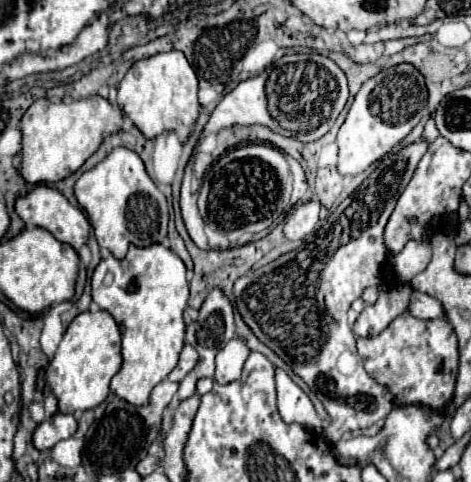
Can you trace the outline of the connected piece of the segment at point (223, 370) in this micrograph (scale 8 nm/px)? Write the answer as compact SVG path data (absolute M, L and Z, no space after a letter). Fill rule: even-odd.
M239 336L231 338L227 342L225 348L221 348L217 352L217 370L215 370L215 380L219 384L227 384L227 382L233 382L241 376L241 370L243 370L243 364L249 356L249 348L247 348L247 342Z

